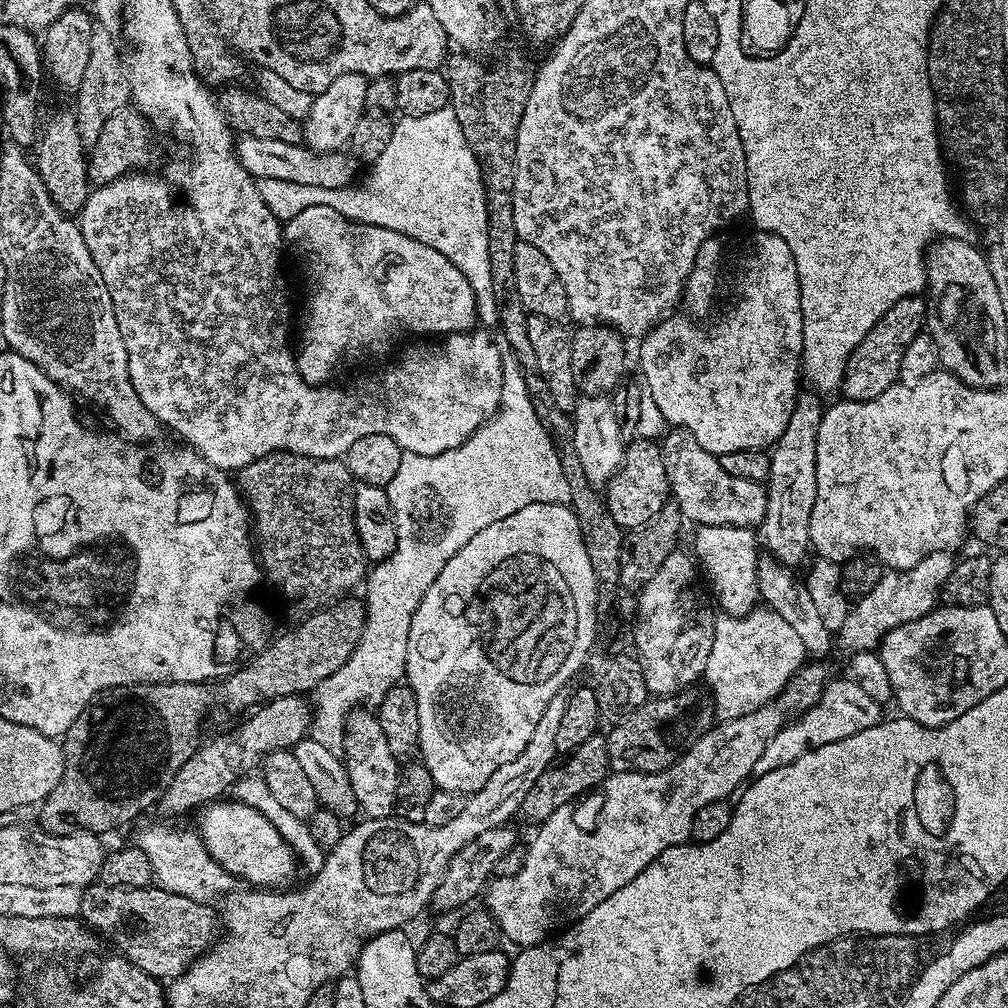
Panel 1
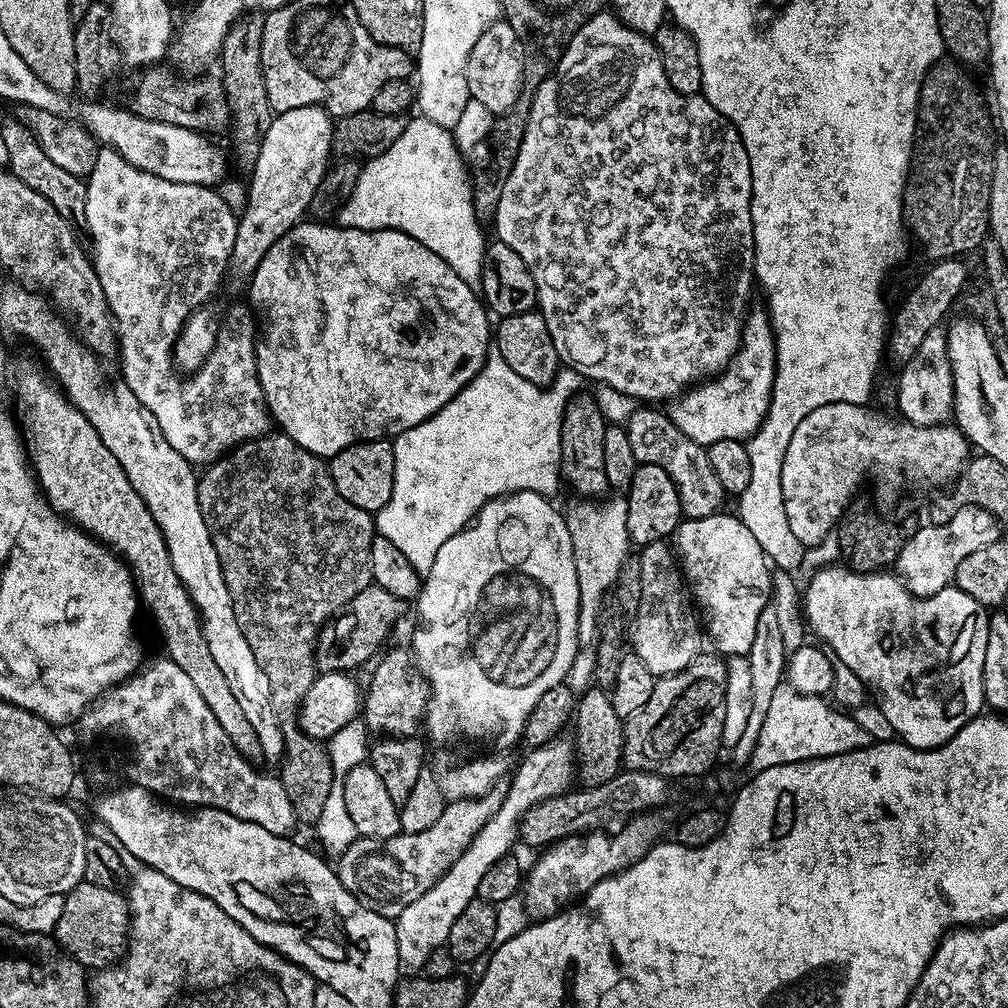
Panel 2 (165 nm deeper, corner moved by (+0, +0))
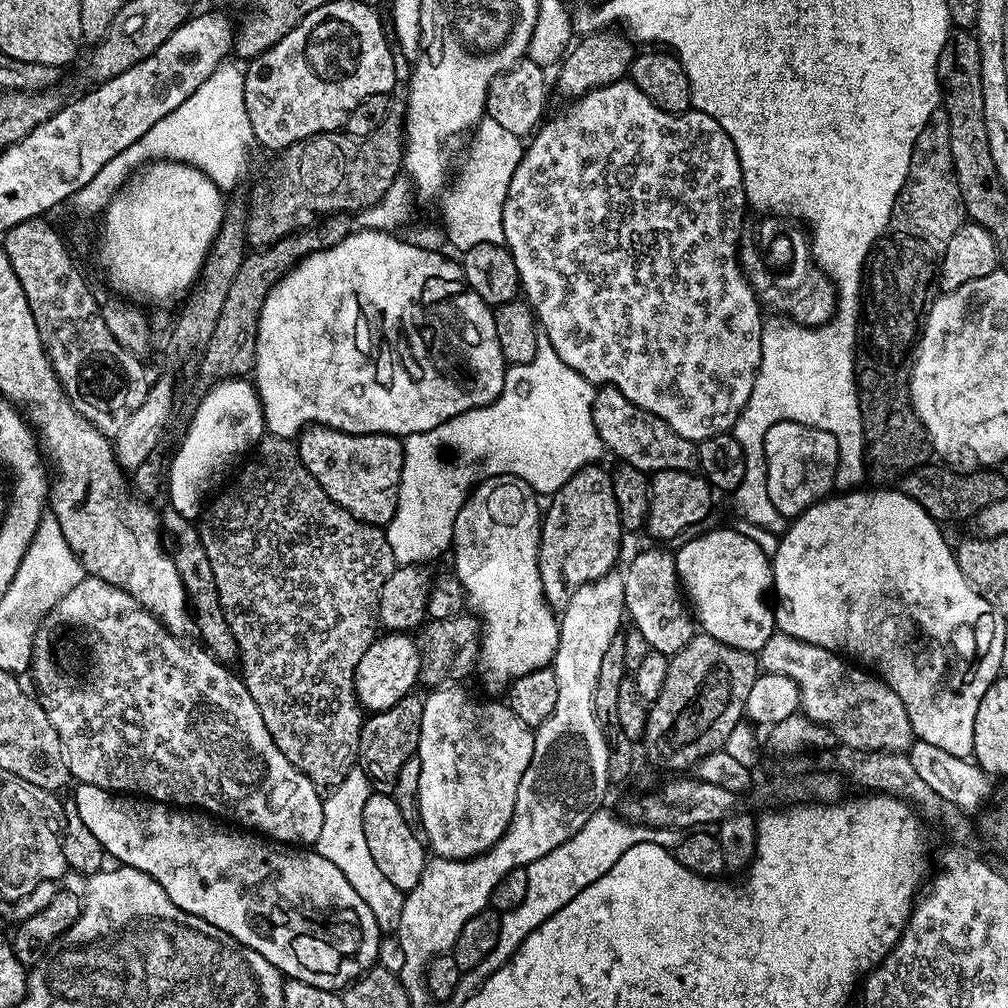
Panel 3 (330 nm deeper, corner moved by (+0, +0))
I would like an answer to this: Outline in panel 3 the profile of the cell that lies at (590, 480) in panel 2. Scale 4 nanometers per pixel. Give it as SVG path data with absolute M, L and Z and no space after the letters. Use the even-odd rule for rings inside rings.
M599 463L588 464L578 470L547 501L546 511L540 525L540 577L544 587L544 596L553 609L563 610L574 598L582 586L602 578L617 567L616 559L620 556L620 536L622 529L618 518L618 502L614 498L614 486L609 469L600 468Z

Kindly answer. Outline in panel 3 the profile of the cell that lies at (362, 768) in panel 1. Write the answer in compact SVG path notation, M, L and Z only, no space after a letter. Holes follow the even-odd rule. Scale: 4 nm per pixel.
M373 791L367 798L365 809L362 810L362 828L365 830L370 855L386 878L405 894L418 886L426 863L426 848L417 829L410 827L406 818L402 818L402 810L398 810L395 799L389 793Z

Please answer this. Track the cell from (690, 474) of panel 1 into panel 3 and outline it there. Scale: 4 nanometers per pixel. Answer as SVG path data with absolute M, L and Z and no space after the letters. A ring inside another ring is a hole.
M614 387L596 388L596 397L592 403L594 426L602 438L605 449L613 452L617 461L638 466L638 470L655 474L662 470L682 470L692 472L698 464L698 448L693 441L682 438L662 418L645 412L634 402L630 402Z

